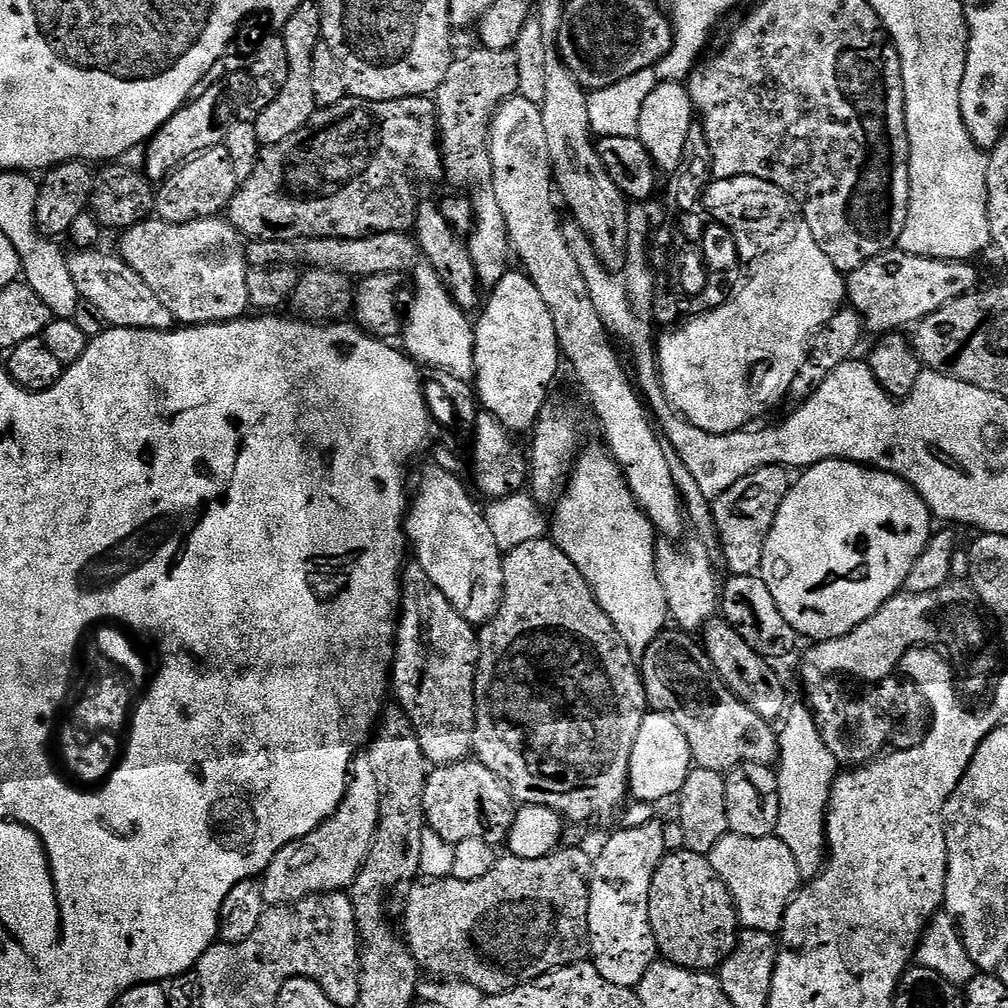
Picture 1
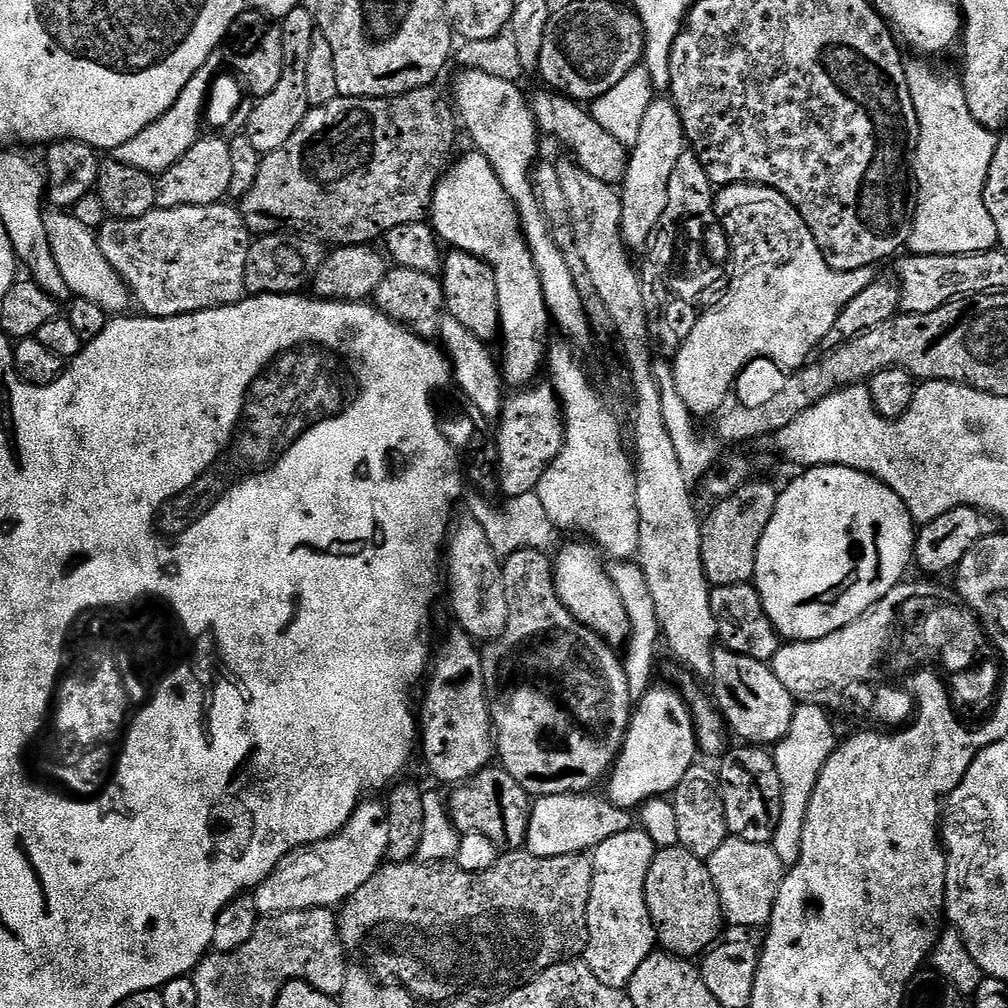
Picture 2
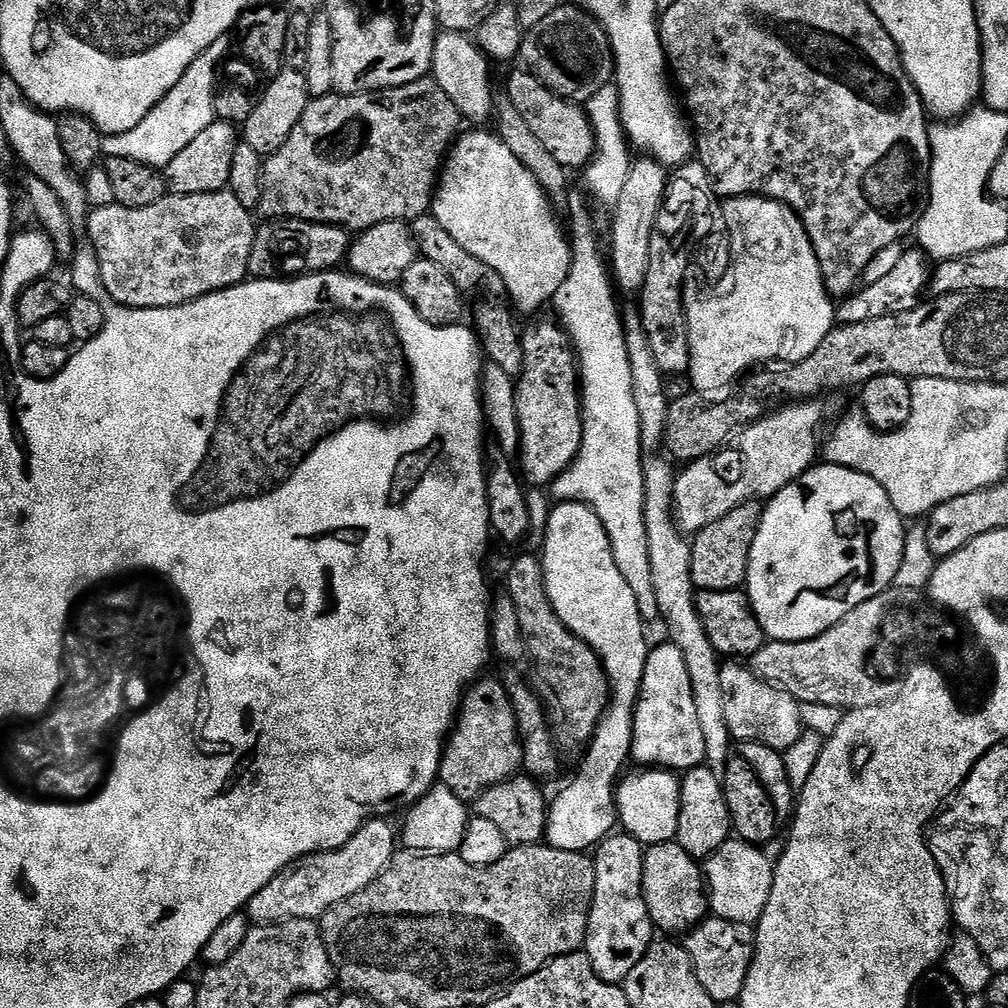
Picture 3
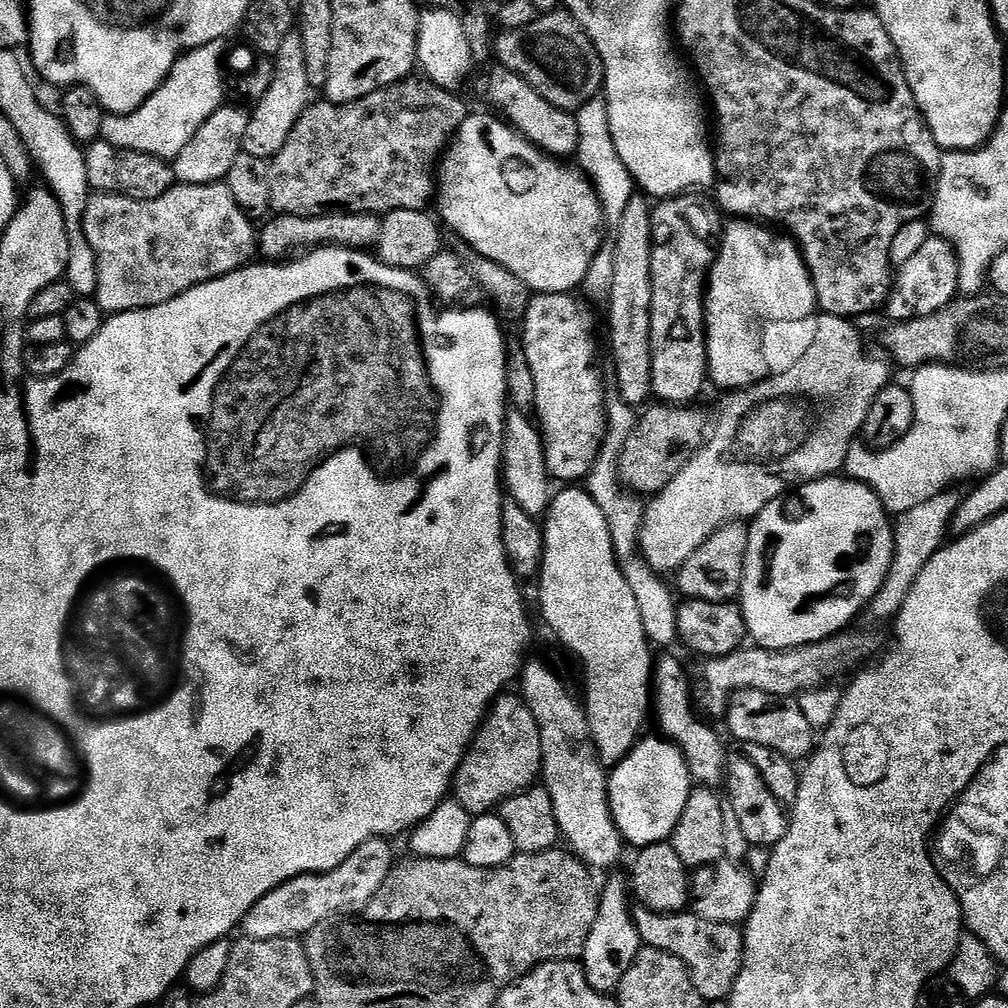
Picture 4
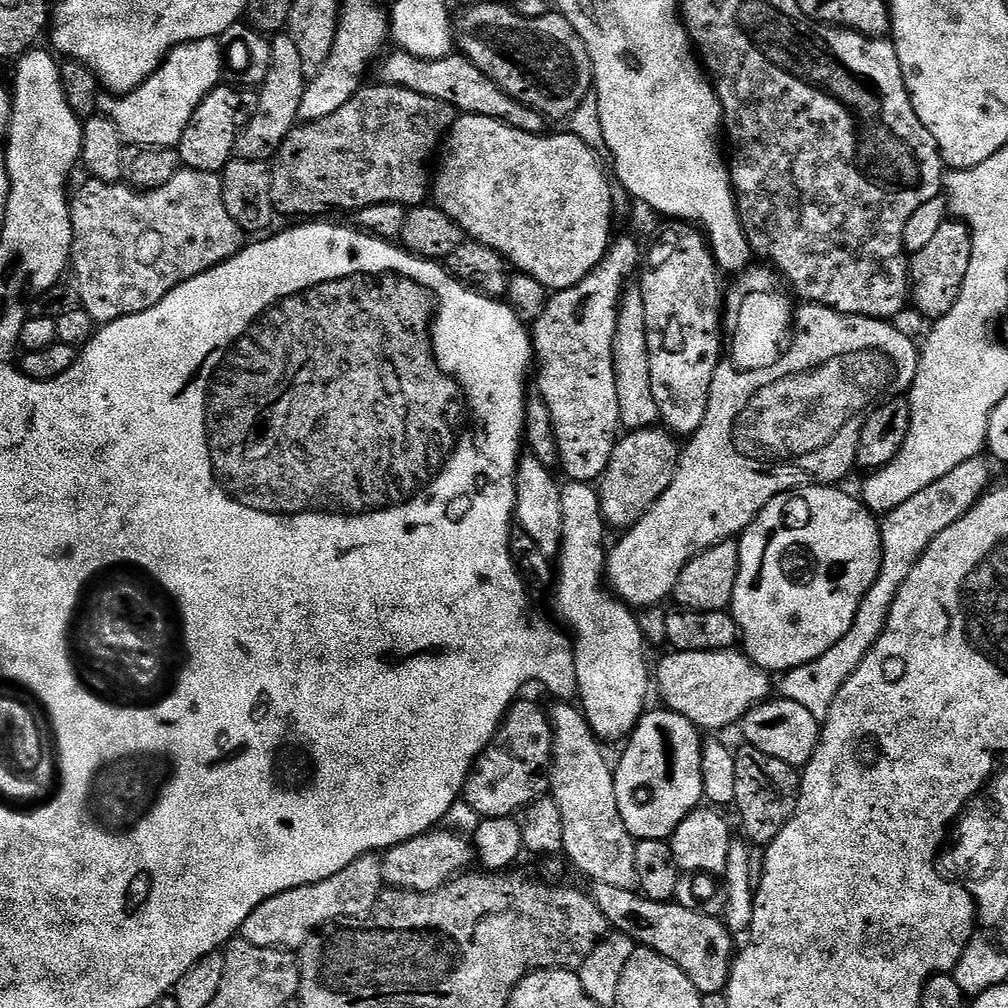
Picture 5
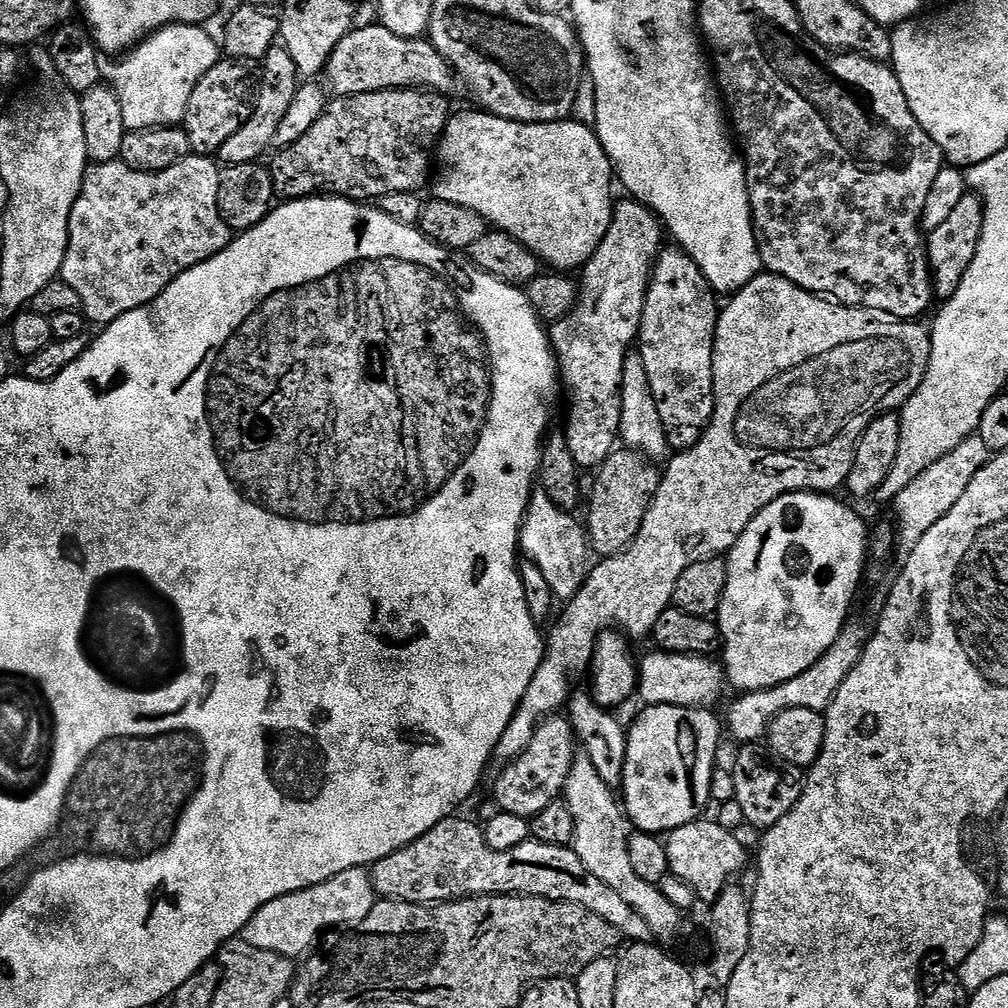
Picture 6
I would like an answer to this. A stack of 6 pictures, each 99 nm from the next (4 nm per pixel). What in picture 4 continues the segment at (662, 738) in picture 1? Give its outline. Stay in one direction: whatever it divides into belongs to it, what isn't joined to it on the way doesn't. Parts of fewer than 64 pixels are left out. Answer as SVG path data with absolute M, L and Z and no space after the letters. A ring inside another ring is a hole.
M664 656L655 661L651 707L654 709L654 720L656 716L660 723L659 731L682 750L693 781L705 788L719 789L726 780L726 744L724 748L719 734L699 720L701 717L694 707L694 692L691 687L688 689L688 676L678 657Z

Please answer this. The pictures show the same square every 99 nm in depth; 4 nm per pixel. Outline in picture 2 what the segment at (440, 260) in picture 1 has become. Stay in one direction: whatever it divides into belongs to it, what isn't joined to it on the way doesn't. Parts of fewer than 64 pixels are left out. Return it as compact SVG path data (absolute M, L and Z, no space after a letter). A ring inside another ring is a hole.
M448 250L443 253L438 279L444 291L444 306L450 319L466 326L474 338L491 345L492 339L495 341L500 335L498 282L494 270L474 254Z

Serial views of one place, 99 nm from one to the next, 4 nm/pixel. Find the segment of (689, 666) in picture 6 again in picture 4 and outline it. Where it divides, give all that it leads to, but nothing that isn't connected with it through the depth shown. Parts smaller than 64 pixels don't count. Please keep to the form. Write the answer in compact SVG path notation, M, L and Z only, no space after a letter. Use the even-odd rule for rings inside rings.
M837 634L828 637L827 640L821 640L819 644L785 648L783 652L769 652L768 649L759 646L745 646L734 654L705 659L704 669L700 672L700 689L697 687L694 692L699 711L723 717L727 713L732 693L747 688L762 690L775 696L796 698L802 692L810 692L814 688L835 681L832 680L835 676L840 676L851 668L859 669L859 664L871 654L872 644L864 636L848 635Z

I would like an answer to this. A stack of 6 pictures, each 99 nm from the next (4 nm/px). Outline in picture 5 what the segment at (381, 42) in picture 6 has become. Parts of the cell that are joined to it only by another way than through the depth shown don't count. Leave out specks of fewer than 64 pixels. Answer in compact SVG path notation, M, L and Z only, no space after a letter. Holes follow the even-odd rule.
M403 50L395 51L392 53L389 51L379 61L379 83L414 90L414 94L426 94L426 98L438 98L455 108L457 113L465 116L494 118L494 122L502 122L506 126L510 126L514 130L522 130L526 134L539 136L545 131L545 117L535 112L530 106L510 98L510 94L503 92L486 73L478 70L478 66L471 64L465 56L453 54L446 58L427 60Z

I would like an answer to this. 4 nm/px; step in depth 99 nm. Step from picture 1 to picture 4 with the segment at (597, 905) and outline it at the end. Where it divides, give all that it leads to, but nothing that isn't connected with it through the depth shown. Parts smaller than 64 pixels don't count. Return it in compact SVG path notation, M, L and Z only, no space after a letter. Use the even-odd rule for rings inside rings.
M612 876L608 881L603 881L598 918L594 918L594 930L590 930L590 938L586 938L582 957L584 973L596 992L615 993L642 947L632 917L633 905L628 904L628 900L630 901L630 884L625 877L623 880L620 876Z

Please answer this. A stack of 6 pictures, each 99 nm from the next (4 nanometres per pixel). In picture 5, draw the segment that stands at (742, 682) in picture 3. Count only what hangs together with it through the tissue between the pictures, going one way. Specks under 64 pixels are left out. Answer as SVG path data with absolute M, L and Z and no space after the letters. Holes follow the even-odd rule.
M769 698L763 704L756 704L744 715L738 725L738 731L744 735L744 744L762 750L762 754L770 754L770 758L778 758L778 762L786 762L794 769L803 769L810 762L814 750L820 741L822 724L806 710L806 706L798 706L798 702L790 702L783 698Z

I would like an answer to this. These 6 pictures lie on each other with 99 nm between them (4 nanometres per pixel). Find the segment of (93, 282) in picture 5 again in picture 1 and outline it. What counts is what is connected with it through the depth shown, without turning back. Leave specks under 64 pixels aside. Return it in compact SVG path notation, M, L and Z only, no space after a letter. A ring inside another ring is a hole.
M223 215L181 224L149 218L123 229L119 236L120 259L158 294L158 302L170 310L173 321L184 326L221 324L241 319L249 311L246 244Z

